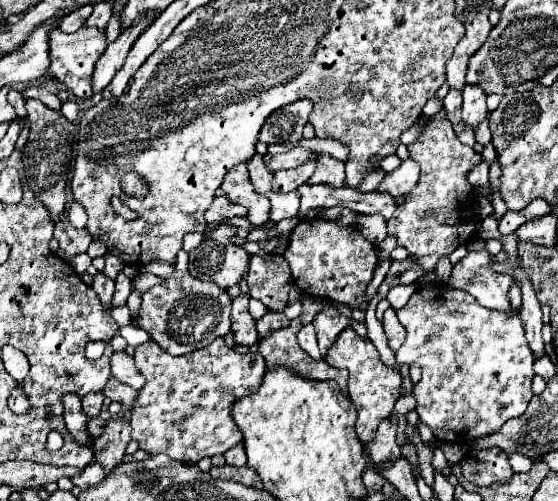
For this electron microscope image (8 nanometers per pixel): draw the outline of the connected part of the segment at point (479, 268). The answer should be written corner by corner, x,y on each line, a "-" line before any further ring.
486,249
470,251
460,263
454,265
448,285
470,293
484,307
510,311
512,305
508,301
508,289
512,285
512,277
496,273
490,267
490,261
492,257

